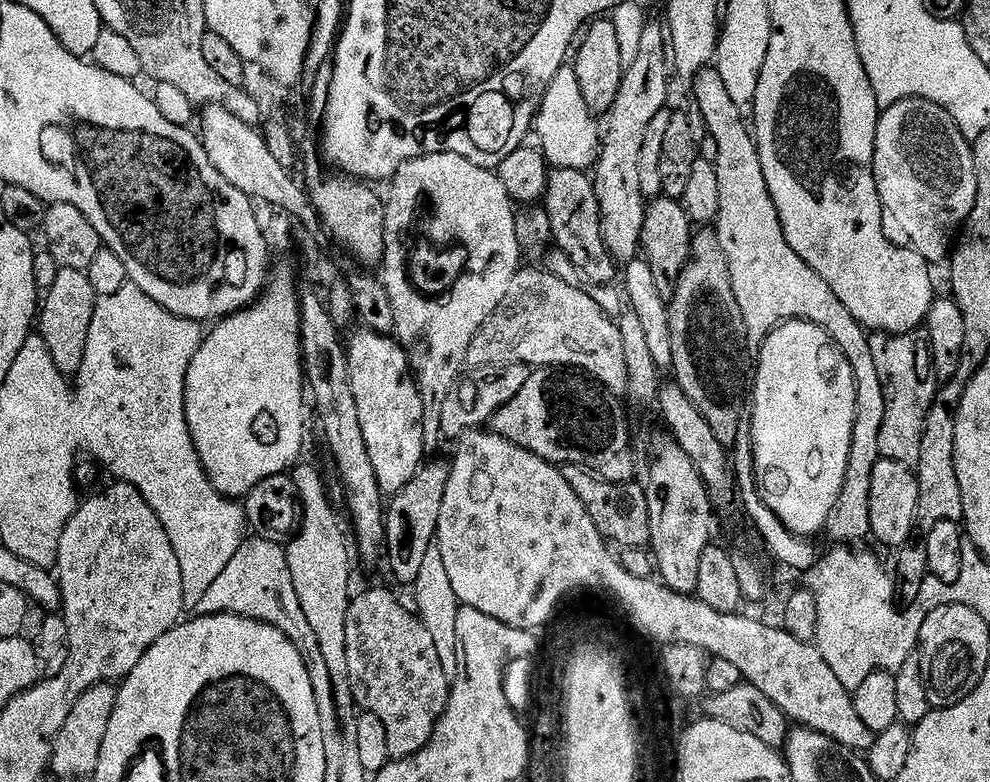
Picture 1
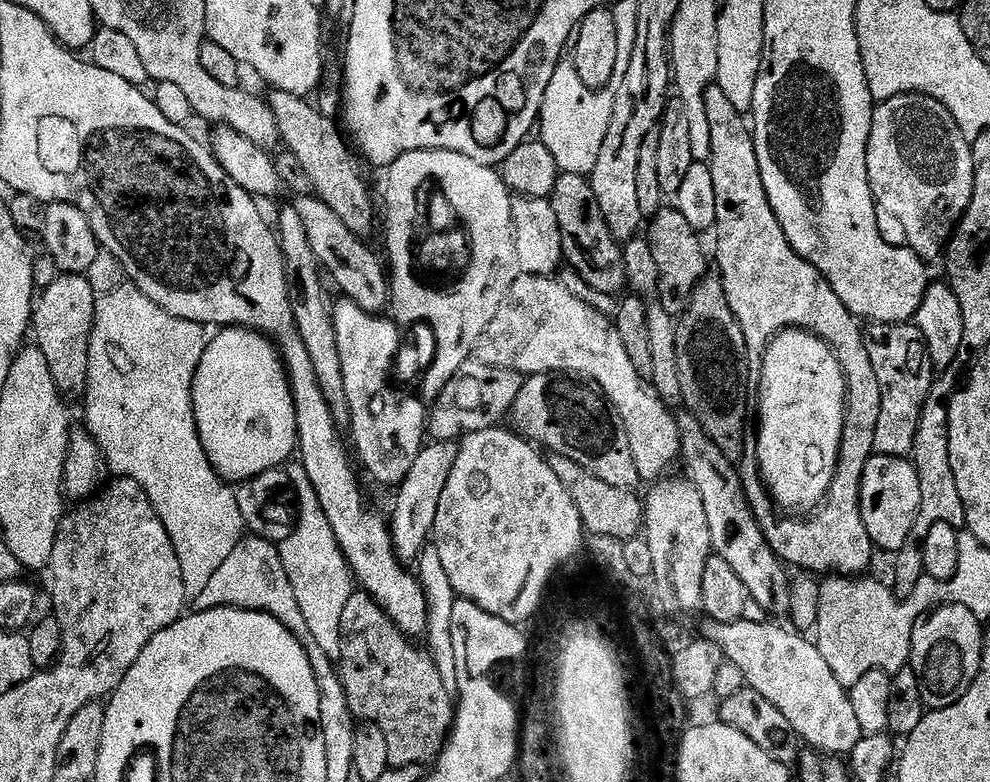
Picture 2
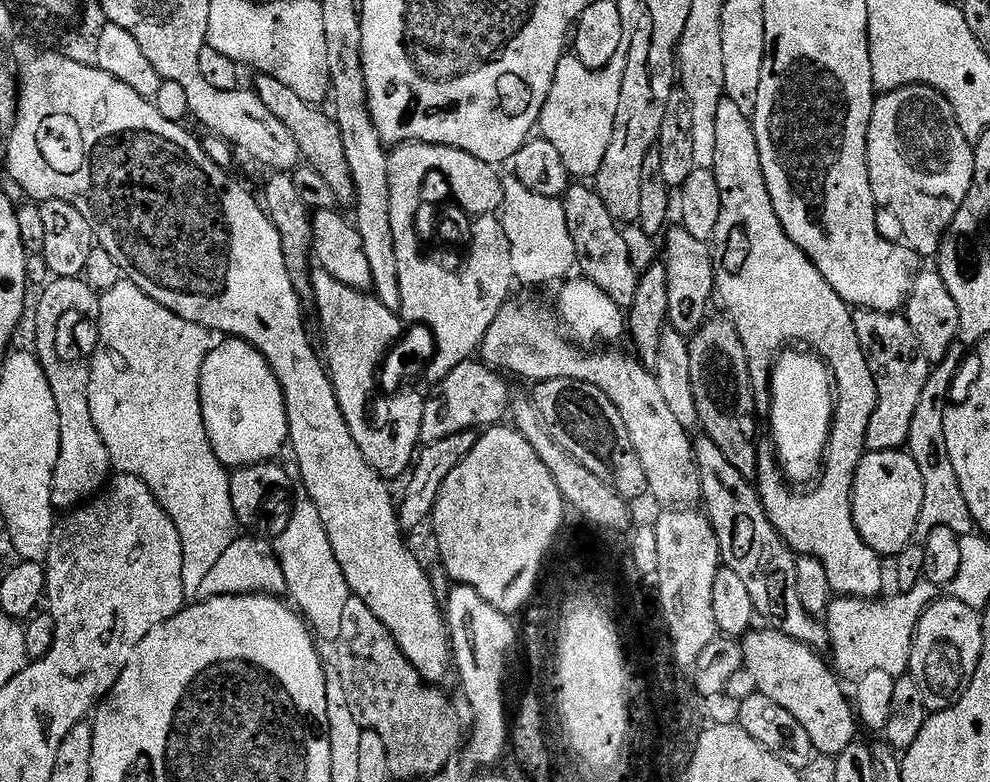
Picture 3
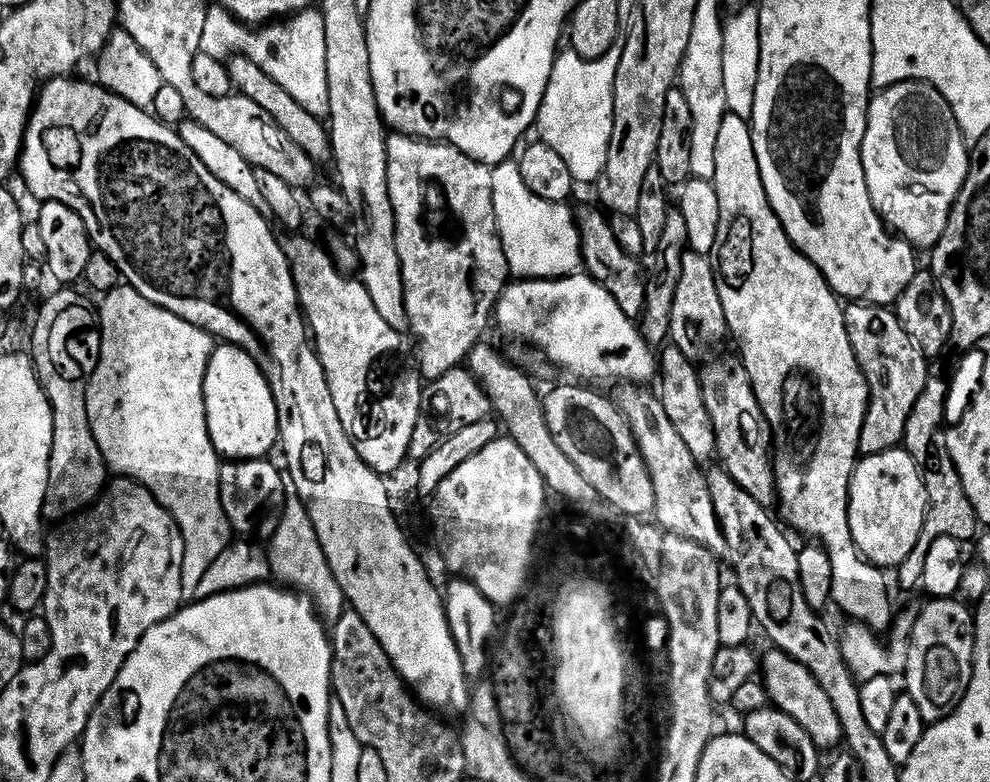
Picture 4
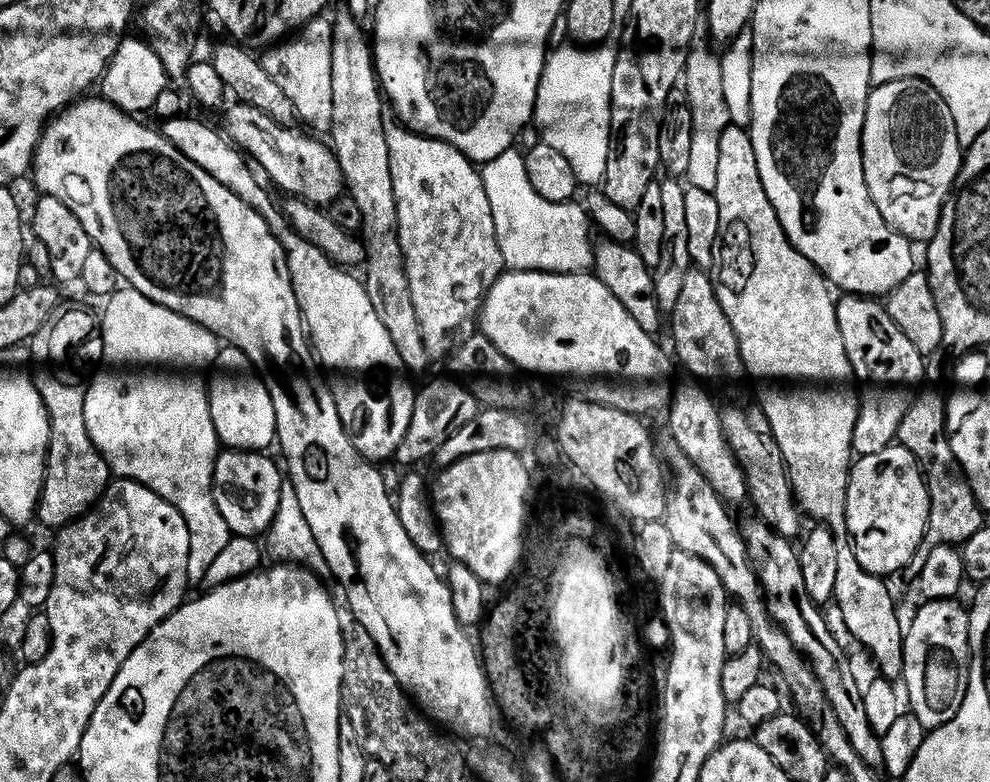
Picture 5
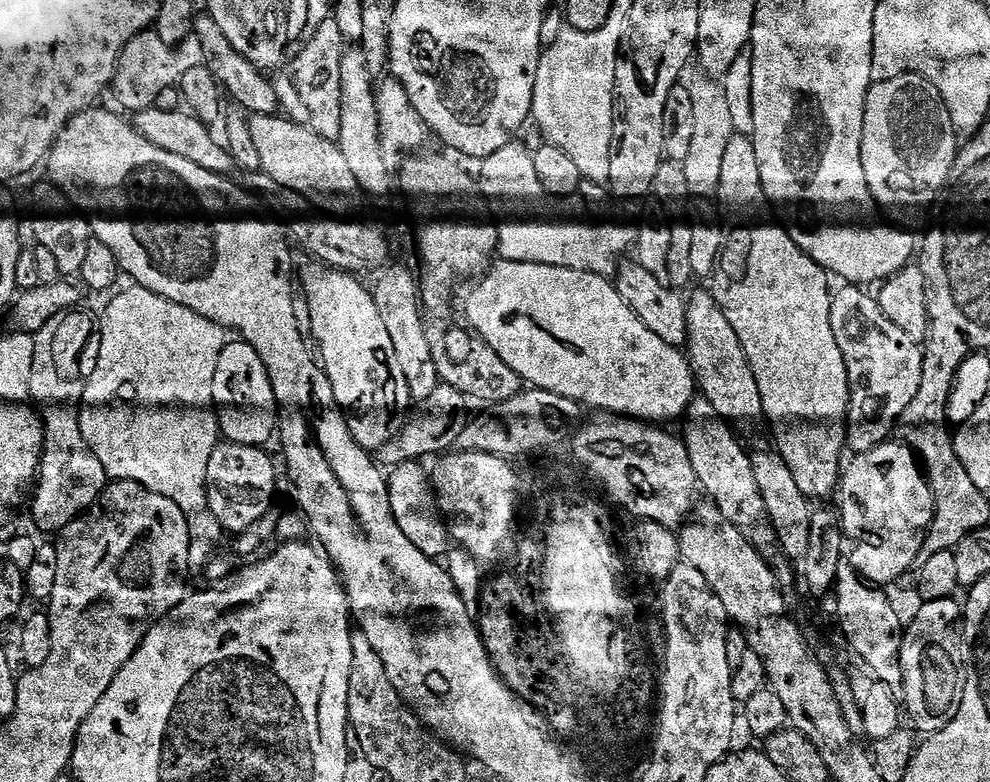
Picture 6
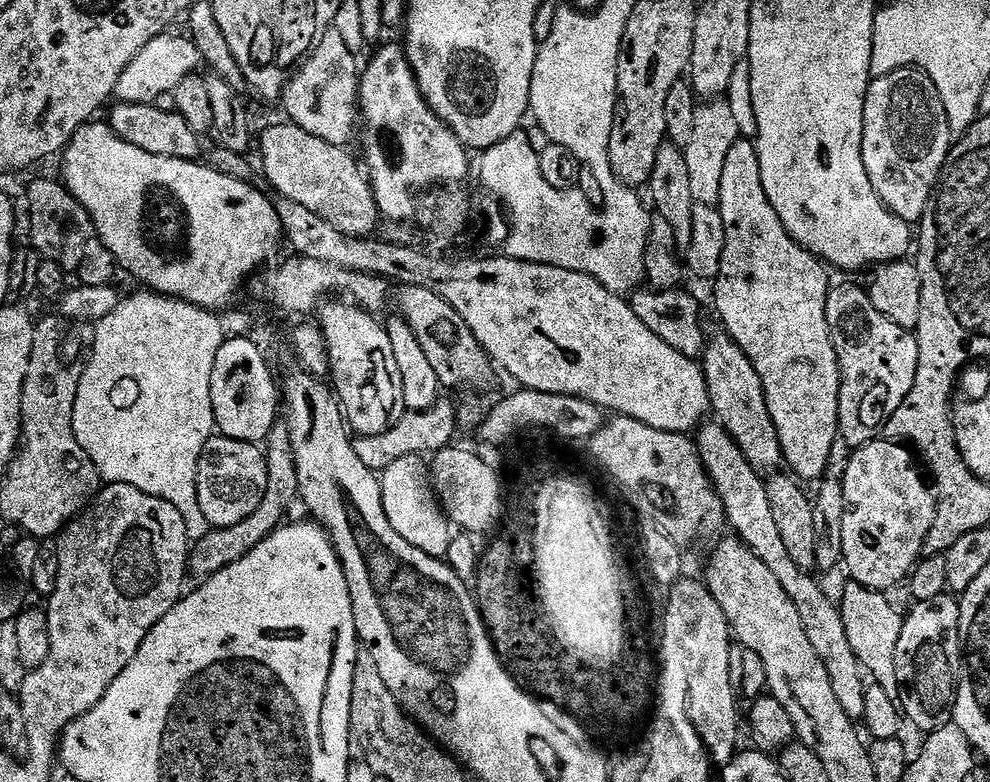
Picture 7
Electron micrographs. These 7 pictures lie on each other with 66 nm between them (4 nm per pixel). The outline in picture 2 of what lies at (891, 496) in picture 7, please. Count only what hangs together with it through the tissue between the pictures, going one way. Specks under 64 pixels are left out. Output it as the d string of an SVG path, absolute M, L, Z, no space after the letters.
M873 454L866 462L860 487L860 513L870 534L873 545L889 554L895 554L901 548L909 547L911 536L914 536L916 519L920 513L922 486L918 470L911 459L902 456L882 456Z

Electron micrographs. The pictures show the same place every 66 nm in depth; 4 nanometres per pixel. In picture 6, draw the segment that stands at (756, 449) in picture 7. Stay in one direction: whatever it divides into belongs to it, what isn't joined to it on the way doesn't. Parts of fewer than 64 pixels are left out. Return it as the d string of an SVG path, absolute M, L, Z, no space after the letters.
M711 291L696 292L688 300L688 342L686 345L688 365L696 375L696 386L699 395L714 406L716 415L721 420L760 420L762 410L762 394L758 394L758 382L754 378L754 370L746 358L746 350L742 350L742 342L738 342L738 334L734 334L734 326L722 314L722 306L718 306Z

